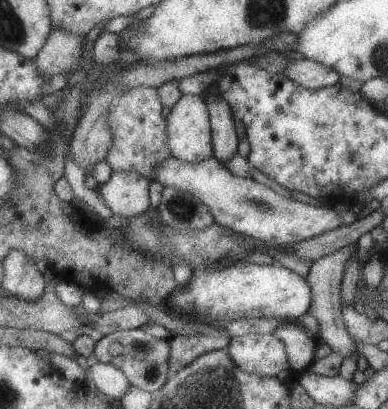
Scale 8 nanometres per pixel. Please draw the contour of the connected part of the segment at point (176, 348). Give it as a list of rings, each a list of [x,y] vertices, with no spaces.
[[[219,333],[217,337],[209,335],[174,336],[170,339],[170,371],[168,378],[176,375],[180,369],[184,369],[200,355],[210,351],[222,350],[230,344],[231,338]]]

